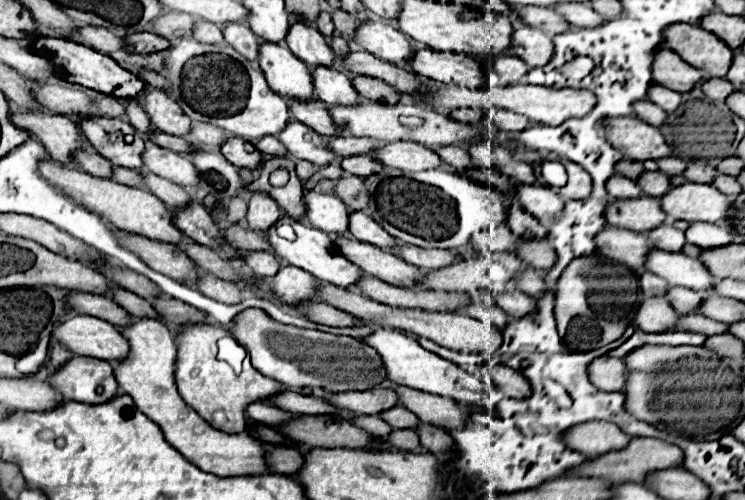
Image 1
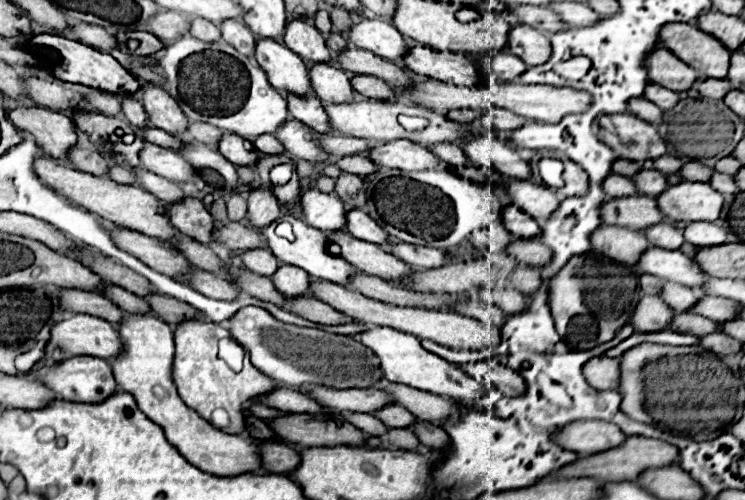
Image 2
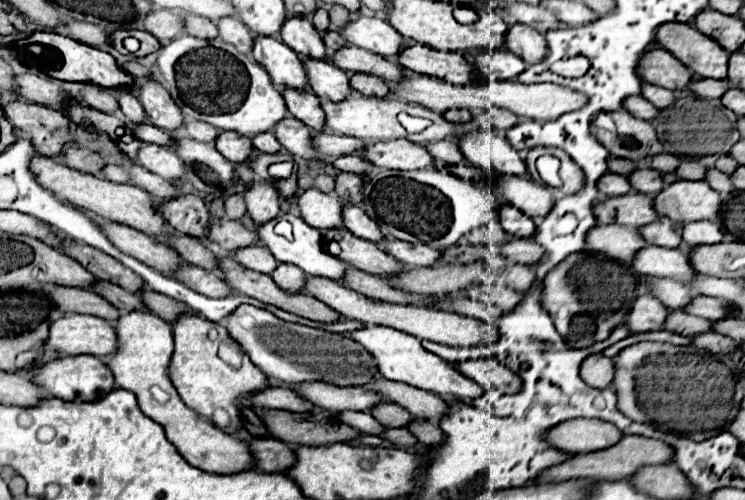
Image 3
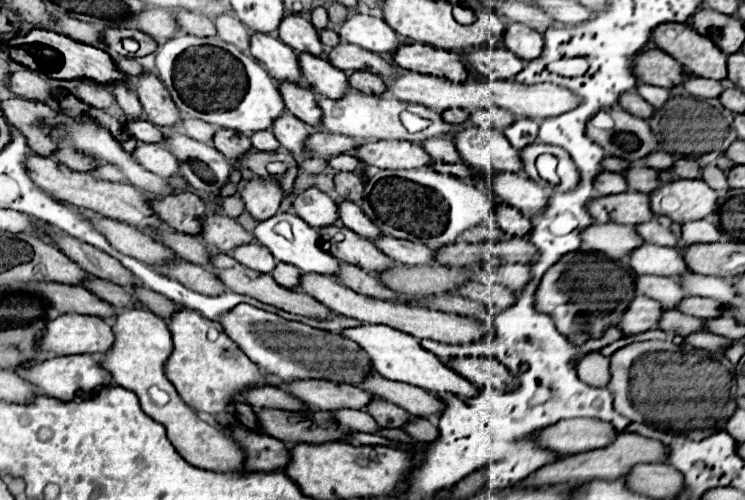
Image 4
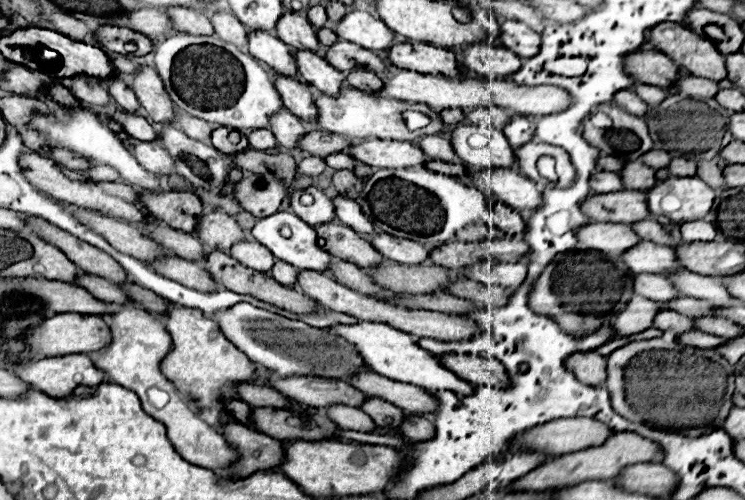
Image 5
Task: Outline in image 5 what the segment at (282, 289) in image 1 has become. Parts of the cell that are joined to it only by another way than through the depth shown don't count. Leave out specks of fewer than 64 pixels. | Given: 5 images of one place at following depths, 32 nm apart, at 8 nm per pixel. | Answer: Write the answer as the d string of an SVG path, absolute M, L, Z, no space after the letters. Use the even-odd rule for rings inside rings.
M276 260L276 264L272 266L272 278L276 282L282 282L282 286L292 286L296 282L296 274L298 274L298 268L294 268L282 260Z

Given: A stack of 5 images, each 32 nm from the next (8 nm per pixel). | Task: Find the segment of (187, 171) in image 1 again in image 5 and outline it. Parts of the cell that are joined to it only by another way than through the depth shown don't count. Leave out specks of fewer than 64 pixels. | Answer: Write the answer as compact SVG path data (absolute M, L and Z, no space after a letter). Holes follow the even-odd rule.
M134 142L130 146L132 152L136 152L136 158L140 166L152 174L172 174L174 162L170 160L170 154L162 148L158 148L152 142Z

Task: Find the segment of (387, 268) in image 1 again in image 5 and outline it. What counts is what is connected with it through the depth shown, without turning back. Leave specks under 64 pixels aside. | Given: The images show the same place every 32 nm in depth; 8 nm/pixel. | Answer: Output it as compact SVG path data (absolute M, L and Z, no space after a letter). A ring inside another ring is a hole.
M338 222L318 224L316 234L318 234L318 246L322 250L342 260L348 260L356 266L370 268L386 260L382 258L382 254L374 250L374 246L370 246L370 242L360 238L352 228L344 224L338 224Z

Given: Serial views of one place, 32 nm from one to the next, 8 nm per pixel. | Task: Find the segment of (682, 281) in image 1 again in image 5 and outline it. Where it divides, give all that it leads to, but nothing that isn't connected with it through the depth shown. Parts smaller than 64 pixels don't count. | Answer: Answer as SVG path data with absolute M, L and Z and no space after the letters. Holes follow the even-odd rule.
M642 240L630 250L626 250L620 260L626 264L626 268L632 274L664 274L670 270L678 270L680 266L676 264L674 258L674 248L672 246L662 246L650 240Z

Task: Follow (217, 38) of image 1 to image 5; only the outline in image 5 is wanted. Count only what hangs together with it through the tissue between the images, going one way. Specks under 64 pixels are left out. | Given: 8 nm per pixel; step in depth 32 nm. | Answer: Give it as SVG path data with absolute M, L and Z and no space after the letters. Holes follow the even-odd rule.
M170 6L166 8L166 14L170 16L172 30L182 30L186 34L212 34L212 24L206 18L204 12L186 8L186 6Z

